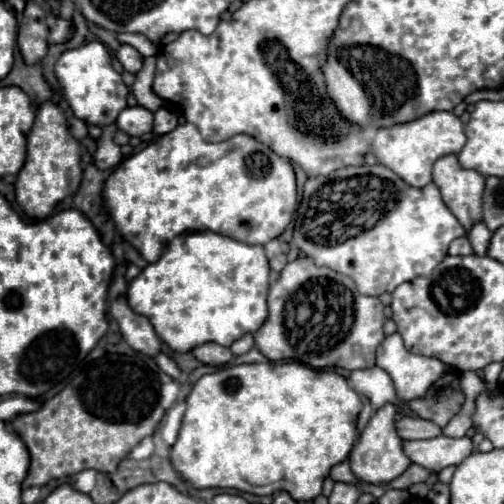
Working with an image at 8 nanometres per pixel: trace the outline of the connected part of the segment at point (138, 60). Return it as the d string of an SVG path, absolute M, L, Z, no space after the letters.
M120 45L120 49L116 51L116 57L118 61L122 63L122 67L128 71L128 73L138 73L138 69L142 67L142 55L130 47L130 45Z

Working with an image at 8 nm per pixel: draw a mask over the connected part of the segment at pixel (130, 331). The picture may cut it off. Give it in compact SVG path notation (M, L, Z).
M124 295L116 297L110 303L108 313L118 321L120 331L122 331L122 337L126 339L126 343L134 351L140 351L140 353L144 353L148 357L154 357L160 351L160 339L156 337L154 327L150 325L150 321L146 317L134 313L128 307Z

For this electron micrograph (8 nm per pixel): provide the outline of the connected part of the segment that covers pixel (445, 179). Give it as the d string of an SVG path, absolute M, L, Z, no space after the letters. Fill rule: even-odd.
M454 155L440 157L434 163L432 175L446 207L456 215L466 233L470 233L472 225L482 221L482 195L486 179L472 169L462 169Z

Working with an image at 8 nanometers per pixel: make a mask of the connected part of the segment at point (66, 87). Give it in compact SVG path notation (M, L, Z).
M90 41L84 47L62 53L54 67L74 117L98 127L106 127L116 121L118 113L126 109L126 97L130 93L130 89L122 81L122 75L112 69L110 61L112 57L108 49L100 41Z

